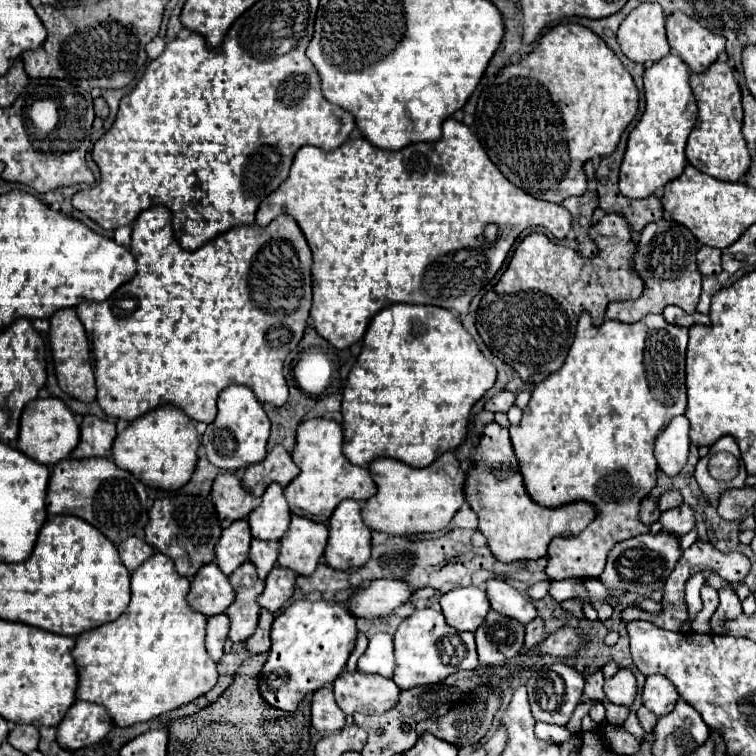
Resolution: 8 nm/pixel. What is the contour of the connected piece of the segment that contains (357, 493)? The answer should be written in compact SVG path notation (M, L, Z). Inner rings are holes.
M327 418L303 420L297 428L293 462L299 466L299 476L285 486L285 498L293 514L313 522L327 522L341 500L369 500L375 494L375 484L367 468L353 466L343 456L343 428Z

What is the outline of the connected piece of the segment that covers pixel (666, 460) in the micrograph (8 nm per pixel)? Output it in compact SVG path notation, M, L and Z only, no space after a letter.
M673 418L655 440L655 458L667 476L677 476L689 456L689 420Z

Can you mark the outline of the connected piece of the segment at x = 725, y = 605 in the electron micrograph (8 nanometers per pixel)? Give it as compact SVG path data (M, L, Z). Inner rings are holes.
M731 586L727 588L721 588L719 590L719 608L715 612L715 616L711 618L711 628L713 628L713 634L723 634L723 628L721 624L727 620L727 618L733 618L733 616L739 616L743 610L741 610L741 602L735 594L735 590Z

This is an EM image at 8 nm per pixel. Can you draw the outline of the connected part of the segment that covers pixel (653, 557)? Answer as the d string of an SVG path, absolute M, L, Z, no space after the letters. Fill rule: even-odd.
M661 530L659 534L641 534L641 536L629 538L611 550L605 572L603 576L599 576L599 580L607 588L627 588L629 592L635 592L643 598L653 598L661 602L665 580L669 578L677 560L681 558L679 542L681 542L679 536L665 530Z

